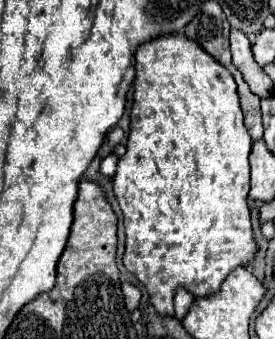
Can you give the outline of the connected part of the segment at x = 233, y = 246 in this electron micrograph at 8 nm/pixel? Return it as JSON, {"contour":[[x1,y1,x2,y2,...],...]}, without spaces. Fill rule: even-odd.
{"contour":[[168,33,164,37,158,37,156,41,146,41,136,49,136,79,134,79,134,105,132,105,132,115,130,115,130,133,126,141,126,153,118,159,116,173,112,177,112,189,118,199,118,205,124,213,124,227,126,227,126,251,124,251,124,267,136,275,136,279,148,289,150,301,156,307,160,315,174,315,174,291,176,287,186,287,192,291,196,297,198,295,208,295,214,293,224,277,236,267,236,265,246,265,254,259,256,253,256,243,252,237,252,225,250,225,250,211,248,211,248,189,250,189,250,165,248,165,248,155,250,155,252,139,244,127,244,115,240,109,240,97,236,91,236,83,232,73,218,63,212,55,208,55,196,41,188,39,186,35,180,33]]}

